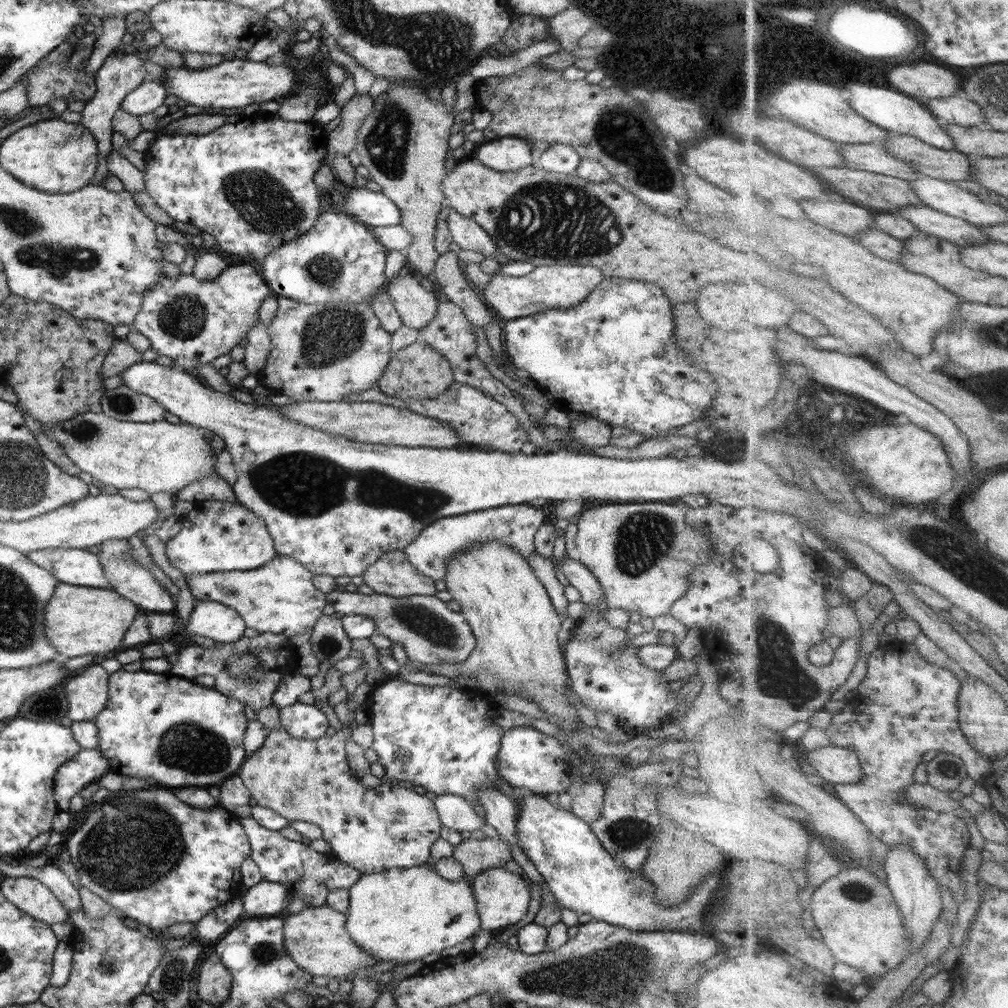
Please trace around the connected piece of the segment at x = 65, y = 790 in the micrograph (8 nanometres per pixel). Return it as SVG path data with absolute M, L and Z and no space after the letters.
M80 749L70 760L58 768L54 782L53 795L60 811L73 808L71 798L90 783L110 772L108 759L96 749Z

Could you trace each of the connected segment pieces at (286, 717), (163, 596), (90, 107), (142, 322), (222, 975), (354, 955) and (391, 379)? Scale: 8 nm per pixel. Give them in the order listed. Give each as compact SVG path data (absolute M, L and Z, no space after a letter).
M300 701L279 708L280 723L294 738L316 740L326 735L328 717L318 704L304 704Z
M108 539L99 544L98 558L102 565L108 585L120 596L130 600L141 611L152 613L174 613L175 598L166 591L166 588L156 582L156 578L142 563L131 557L131 546L128 539Z
M134 53L110 54L102 63L102 66L95 72L95 81L97 84L96 94L86 102L84 109L81 111L81 124L84 125L96 139L99 150L99 165L97 166L96 174L92 179L92 185L101 185L105 176L108 176L109 170L107 167L107 154L114 149L112 147L112 134L114 134L112 120L115 113L121 108L121 102L130 94L135 88L138 88L144 80L148 78L146 67L142 62L142 55Z
M245 262L230 264L218 278L214 280L200 280L193 274L180 273L175 278L163 276L156 284L149 286L143 294L140 312L136 315L131 329L141 332L158 352L159 356L172 358L174 366L187 372L194 372L201 364L211 364L218 356L228 354L240 344L246 333L259 319L258 309L262 301L272 293L262 275L252 264Z
M216 952L210 954L198 972L198 994L204 1003L222 1005L230 999L230 988L233 978L228 969L222 965Z
M328 905L306 907L298 914L282 915L284 928L284 947L290 959L302 969L316 976L331 976L333 979L348 975L363 976L364 972L381 960L374 959L370 953L362 951L346 930L346 915Z
M419 339L392 353L390 364L388 363L388 368L384 369L377 385L384 394L407 400L407 398L436 398L446 392L454 381L451 364L443 354L436 352L428 343Z

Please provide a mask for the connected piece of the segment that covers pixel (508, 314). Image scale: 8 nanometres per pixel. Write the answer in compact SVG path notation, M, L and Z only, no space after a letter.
M575 264L536 266L530 274L521 277L501 276L499 273L490 277L486 289L480 290L481 298L502 323L516 323L522 317L554 308L574 308L604 280L599 268Z

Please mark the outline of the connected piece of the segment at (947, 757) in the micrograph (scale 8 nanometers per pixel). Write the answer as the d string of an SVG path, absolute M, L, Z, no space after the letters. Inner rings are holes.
M946 751L929 763L928 771L929 782L946 792L960 790L960 784L971 776L967 762L961 756Z

